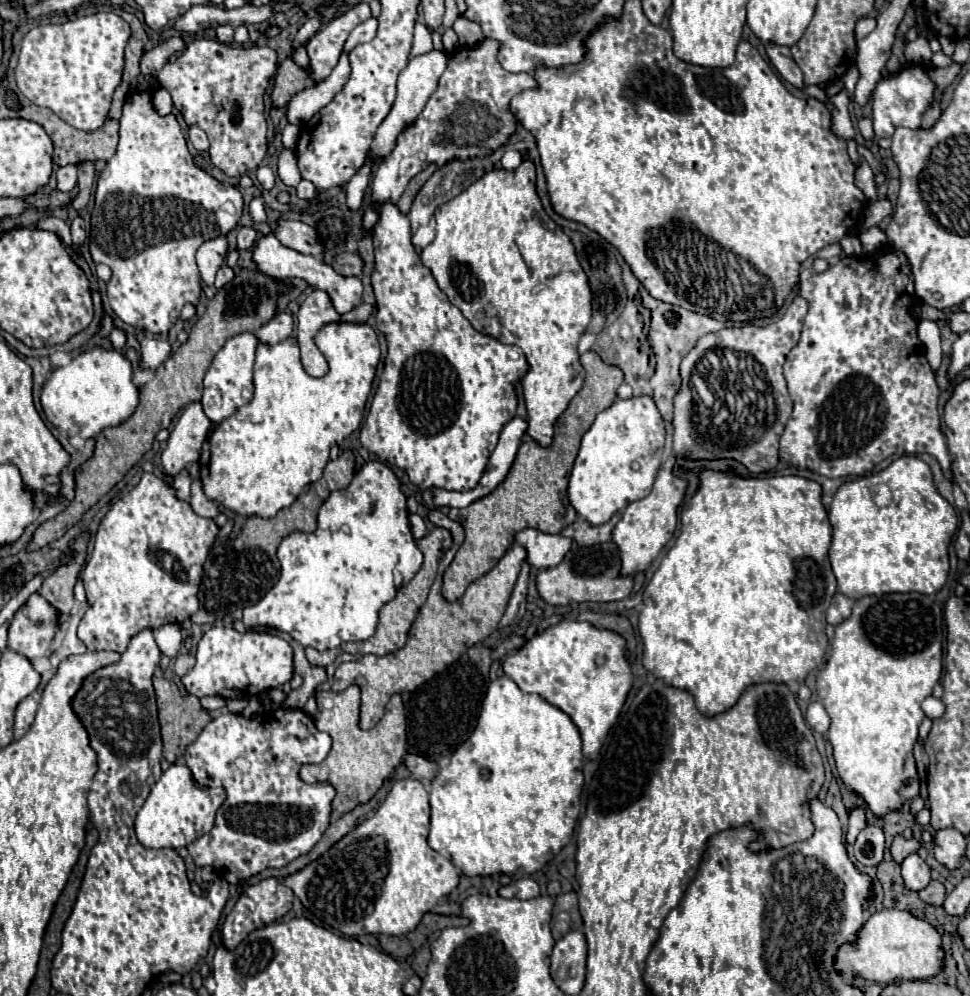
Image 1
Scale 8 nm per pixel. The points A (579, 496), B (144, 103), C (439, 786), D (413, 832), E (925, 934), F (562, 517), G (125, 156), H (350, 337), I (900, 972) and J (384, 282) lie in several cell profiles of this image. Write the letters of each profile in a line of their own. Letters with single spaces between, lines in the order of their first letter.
A
B G
C
D
E I
F
H
J

